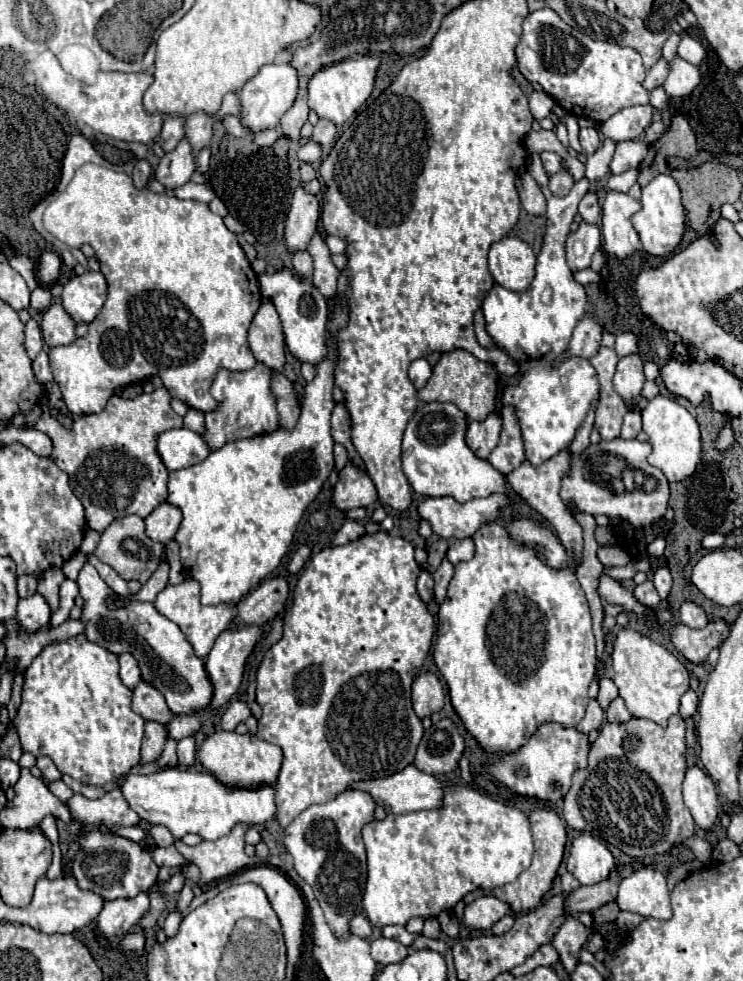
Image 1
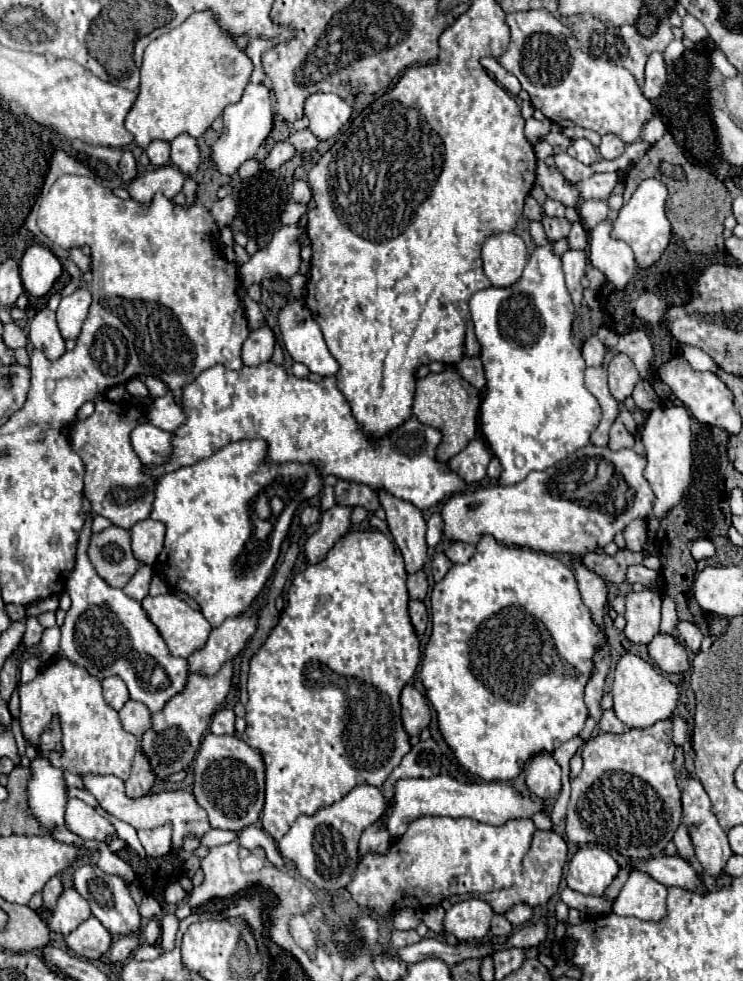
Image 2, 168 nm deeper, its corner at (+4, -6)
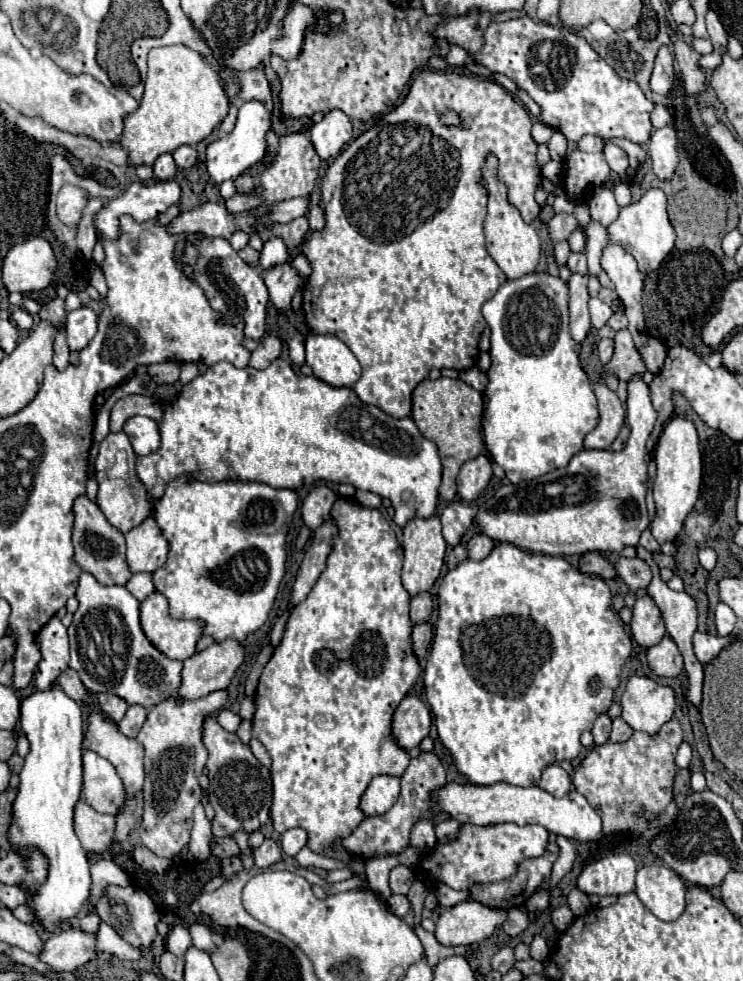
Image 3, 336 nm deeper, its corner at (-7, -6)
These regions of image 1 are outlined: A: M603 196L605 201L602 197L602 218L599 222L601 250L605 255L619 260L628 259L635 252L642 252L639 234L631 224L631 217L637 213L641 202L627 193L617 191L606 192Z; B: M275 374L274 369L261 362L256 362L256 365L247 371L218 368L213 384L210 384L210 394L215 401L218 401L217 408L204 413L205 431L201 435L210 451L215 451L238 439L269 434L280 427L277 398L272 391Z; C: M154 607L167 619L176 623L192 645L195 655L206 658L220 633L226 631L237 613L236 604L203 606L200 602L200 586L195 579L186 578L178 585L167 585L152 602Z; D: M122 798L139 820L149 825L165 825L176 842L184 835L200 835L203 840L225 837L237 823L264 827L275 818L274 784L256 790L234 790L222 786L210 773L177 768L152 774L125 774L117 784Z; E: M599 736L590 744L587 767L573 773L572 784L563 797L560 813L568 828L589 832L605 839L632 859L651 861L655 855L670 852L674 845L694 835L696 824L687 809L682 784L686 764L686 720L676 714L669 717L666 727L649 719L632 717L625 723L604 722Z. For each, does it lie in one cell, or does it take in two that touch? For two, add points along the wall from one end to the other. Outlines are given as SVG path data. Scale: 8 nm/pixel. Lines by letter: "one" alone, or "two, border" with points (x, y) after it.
A: one
B: one
C: one
D: one
E: one

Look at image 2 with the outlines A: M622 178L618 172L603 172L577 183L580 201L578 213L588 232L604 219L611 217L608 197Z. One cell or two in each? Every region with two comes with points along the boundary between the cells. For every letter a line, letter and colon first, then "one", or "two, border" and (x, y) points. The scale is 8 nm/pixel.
A: two, border (607, 198), (582, 199), (580, 201)

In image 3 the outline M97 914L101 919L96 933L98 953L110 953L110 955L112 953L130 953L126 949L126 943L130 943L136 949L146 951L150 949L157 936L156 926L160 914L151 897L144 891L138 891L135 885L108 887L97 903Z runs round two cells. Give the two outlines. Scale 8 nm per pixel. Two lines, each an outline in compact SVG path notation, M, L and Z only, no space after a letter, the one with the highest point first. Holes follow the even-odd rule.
M135 885L108 887L106 893L97 903L97 914L103 923L110 925L118 933L123 941L130 943L136 949L143 951L150 949L157 936L156 926L160 914L151 897L144 891L138 891Z
M100 920L98 931L96 933L96 946L98 953L130 953L126 949L126 941L118 936L118 933Z

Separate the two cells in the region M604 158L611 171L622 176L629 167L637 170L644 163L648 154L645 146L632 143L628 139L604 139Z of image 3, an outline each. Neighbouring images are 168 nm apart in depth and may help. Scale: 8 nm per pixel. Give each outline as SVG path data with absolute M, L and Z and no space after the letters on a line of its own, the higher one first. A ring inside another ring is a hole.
M604 139L603 143L614 143L618 145L618 147L624 149L626 151L626 155L628 155L629 167L632 167L634 170L637 170L638 167L644 163L646 158L648 158L648 154L645 146L641 146L640 144L632 143L632 141L628 141L628 139Z
M613 142L606 143L603 149L604 158L606 158L611 171L622 176L629 168L629 158L626 151Z

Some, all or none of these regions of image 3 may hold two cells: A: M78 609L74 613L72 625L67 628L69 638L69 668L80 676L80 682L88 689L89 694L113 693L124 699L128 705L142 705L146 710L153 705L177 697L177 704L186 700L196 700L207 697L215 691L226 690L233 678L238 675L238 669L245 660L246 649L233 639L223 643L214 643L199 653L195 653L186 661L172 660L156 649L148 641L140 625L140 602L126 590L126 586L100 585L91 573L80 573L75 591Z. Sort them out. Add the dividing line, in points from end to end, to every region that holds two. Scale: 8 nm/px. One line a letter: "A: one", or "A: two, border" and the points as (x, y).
A: two, border (183, 661), (179, 687), (175, 691), (175, 695)

